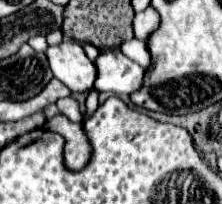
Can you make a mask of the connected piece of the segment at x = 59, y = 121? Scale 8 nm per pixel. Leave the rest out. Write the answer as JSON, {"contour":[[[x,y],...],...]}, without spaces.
{"contour":[[[58,114],[52,120],[46,120],[44,124],[46,130],[58,132],[66,138],[66,148],[64,148],[64,160],[68,168],[80,170],[84,162],[90,158],[90,144],[86,140],[86,134],[83,130],[83,123],[70,122],[66,116]]]}

